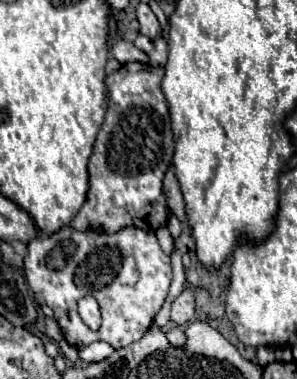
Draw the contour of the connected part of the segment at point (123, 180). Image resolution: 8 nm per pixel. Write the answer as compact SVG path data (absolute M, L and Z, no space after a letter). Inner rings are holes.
M126 63L118 71L106 77L106 87L108 87L108 111L104 125L96 137L94 151L90 155L88 163L88 173L90 173L90 189L86 203L78 211L78 215L72 219L70 227L78 231L86 231L90 227L106 231L106 233L116 233L122 227L134 225L144 231L156 231L168 221L168 205L166 197L162 191L162 179L172 163L174 155L174 135L170 129L170 115L168 115L168 105L160 89L160 81L164 77L162 67L152 67L146 63Z

